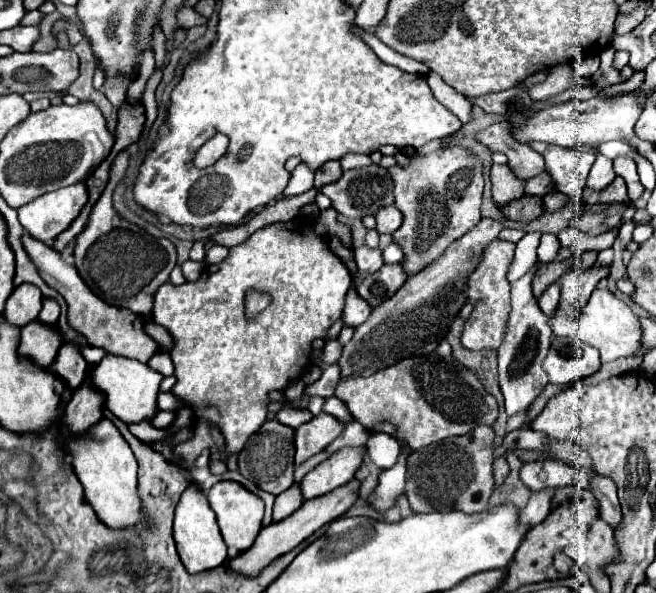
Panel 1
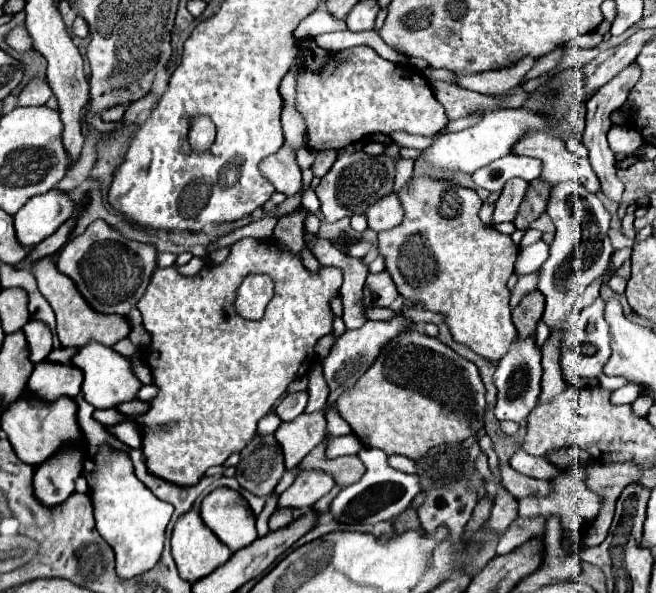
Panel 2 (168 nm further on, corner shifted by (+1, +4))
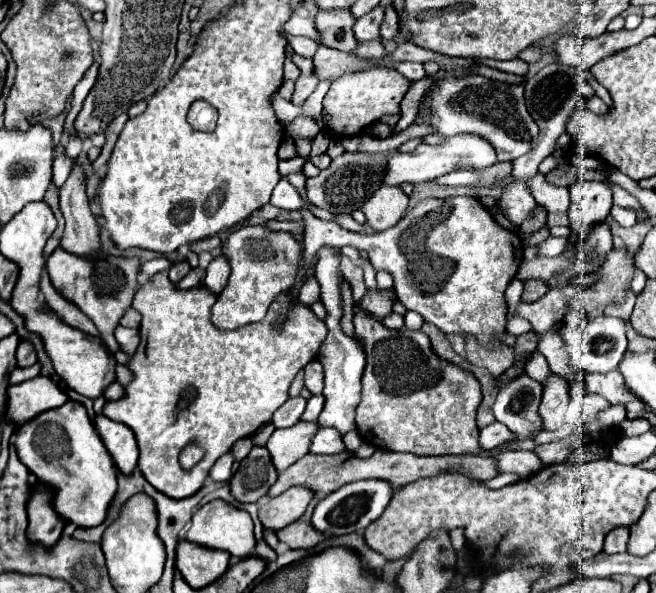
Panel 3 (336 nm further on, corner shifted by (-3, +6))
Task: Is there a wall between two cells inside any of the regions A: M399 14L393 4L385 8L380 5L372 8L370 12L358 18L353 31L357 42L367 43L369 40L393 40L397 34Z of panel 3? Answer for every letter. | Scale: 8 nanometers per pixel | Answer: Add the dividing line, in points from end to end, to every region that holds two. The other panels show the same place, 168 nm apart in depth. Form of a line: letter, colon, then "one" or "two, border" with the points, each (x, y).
A: two, border (385, 8), (379, 25), (379, 36), (381, 38)

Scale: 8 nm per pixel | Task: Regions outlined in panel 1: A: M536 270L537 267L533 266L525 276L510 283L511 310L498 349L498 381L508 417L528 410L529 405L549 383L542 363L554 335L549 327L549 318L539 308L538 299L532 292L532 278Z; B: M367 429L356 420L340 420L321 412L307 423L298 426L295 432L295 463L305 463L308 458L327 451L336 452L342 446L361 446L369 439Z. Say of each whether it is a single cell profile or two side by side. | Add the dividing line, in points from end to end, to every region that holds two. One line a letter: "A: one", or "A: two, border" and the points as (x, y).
A: one
B: two, border (348, 421), (337, 436), (326, 450)

